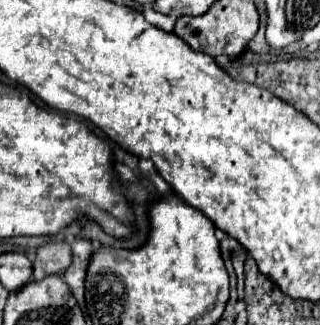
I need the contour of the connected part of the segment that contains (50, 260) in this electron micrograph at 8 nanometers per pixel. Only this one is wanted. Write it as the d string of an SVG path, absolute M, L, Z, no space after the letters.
M66 241L44 243L36 251L34 259L34 279L42 279L50 273L62 273L70 265L72 249Z

